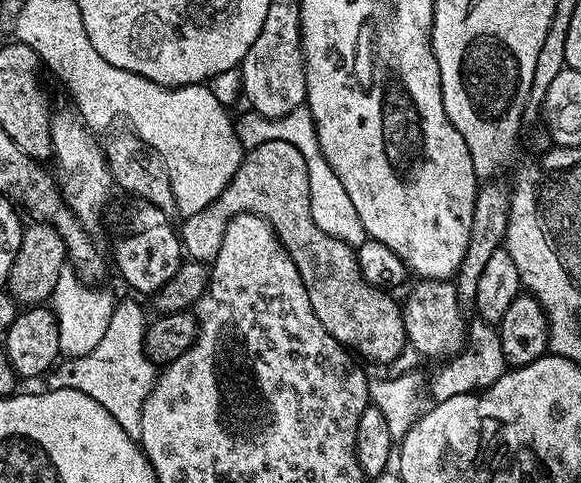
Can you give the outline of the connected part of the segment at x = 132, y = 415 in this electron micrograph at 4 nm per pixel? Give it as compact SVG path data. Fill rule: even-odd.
M129 298L114 305L107 331L90 354L66 357L55 364L45 382L53 389L73 389L87 394L101 406L133 439L142 432L142 404L153 389L157 377L156 365L145 354L145 329L149 320L140 304Z

